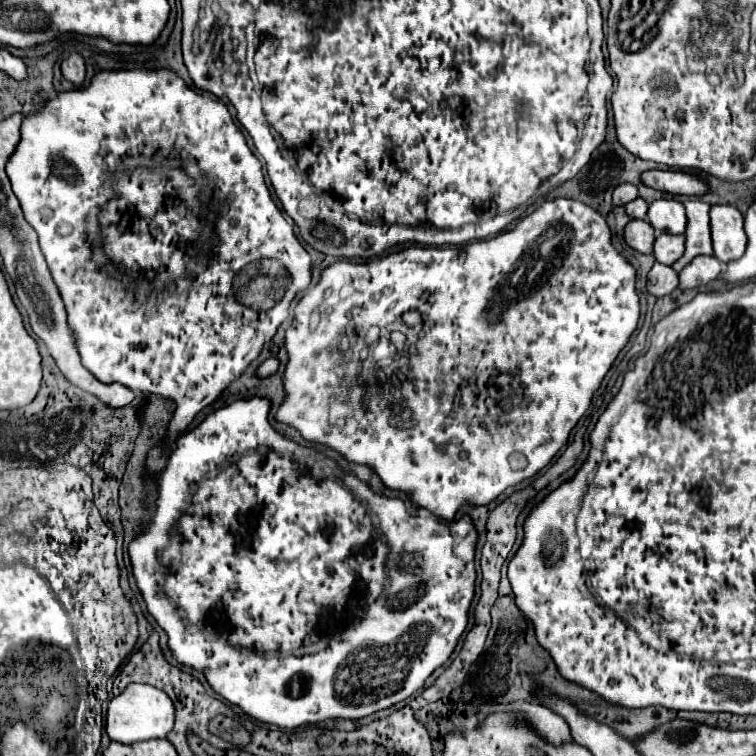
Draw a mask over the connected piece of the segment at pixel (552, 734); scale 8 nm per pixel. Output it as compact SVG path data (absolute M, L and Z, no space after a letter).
M519 701L517 705L513 705L513 709L523 709L523 711L527 711L527 719L531 719L531 721L537 725L537 731L539 731L547 741L551 741L553 745L571 741L567 723L563 721L563 717L555 715L551 709L539 707L539 705L533 705L533 703L527 703L527 701Z

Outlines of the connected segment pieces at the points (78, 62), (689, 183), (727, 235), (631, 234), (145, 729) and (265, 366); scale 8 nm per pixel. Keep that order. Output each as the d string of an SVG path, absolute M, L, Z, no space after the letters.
M69 53L63 61L61 61L61 73L67 81L81 85L85 79L85 61L79 53Z
M645 171L641 173L641 181L647 187L673 195L703 195L707 191L707 185L699 177L683 171Z
M733 205L711 207L711 239L713 255L721 263L731 263L745 253L747 237L743 231L743 215Z
M629 221L625 225L623 239L631 249L635 249L639 253L651 253L651 247L655 241L655 231L647 221Z
M133 683L121 695L111 699L107 709L105 731L111 741L121 741L127 745L137 741L161 739L161 737L167 737L167 733L173 729L173 713L175 713L173 703L165 691L145 683Z
M271 357L271 359L267 359L267 361L263 361L263 363L259 365L257 375L259 375L259 377L269 377L269 375L273 375L277 369L279 369L279 359Z

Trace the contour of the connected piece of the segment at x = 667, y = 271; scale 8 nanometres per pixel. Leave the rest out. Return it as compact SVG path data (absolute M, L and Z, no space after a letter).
M655 263L647 275L647 291L655 297L663 297L663 295L669 295L677 283L679 283L679 277L677 277L677 271L673 271L671 267L667 265L661 265L661 263Z

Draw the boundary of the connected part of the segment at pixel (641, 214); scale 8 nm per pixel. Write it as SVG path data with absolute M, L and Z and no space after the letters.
M637 197L637 199L633 199L633 203L627 203L627 205L625 205L625 211L627 211L627 215L633 217L633 219L645 219L647 203L645 203L641 197Z

